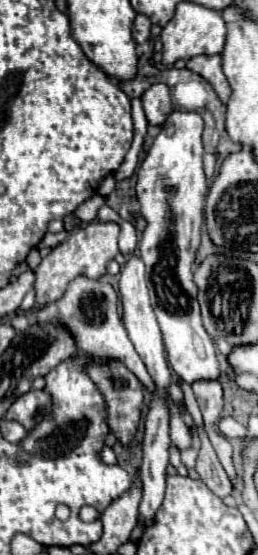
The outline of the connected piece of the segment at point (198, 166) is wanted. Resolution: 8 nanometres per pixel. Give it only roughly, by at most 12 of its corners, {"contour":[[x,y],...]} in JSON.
{"contour":[[198,112],[138,170],[138,250],[170,366],[220,376],[192,280],[208,182]]}

